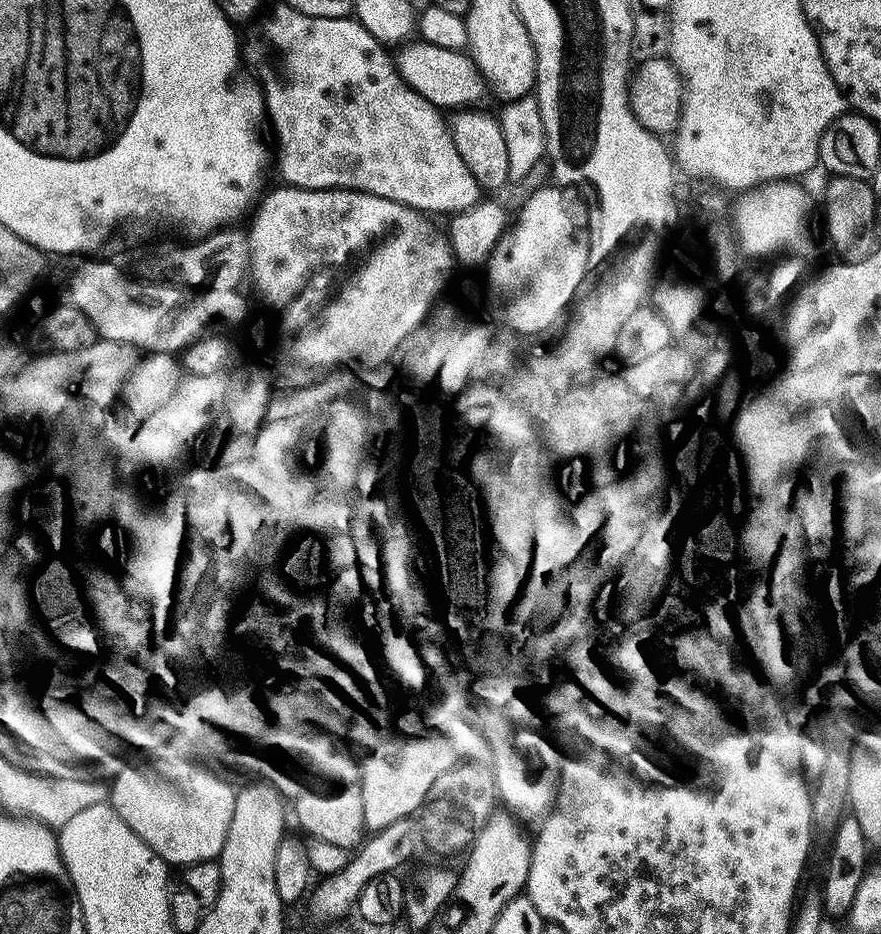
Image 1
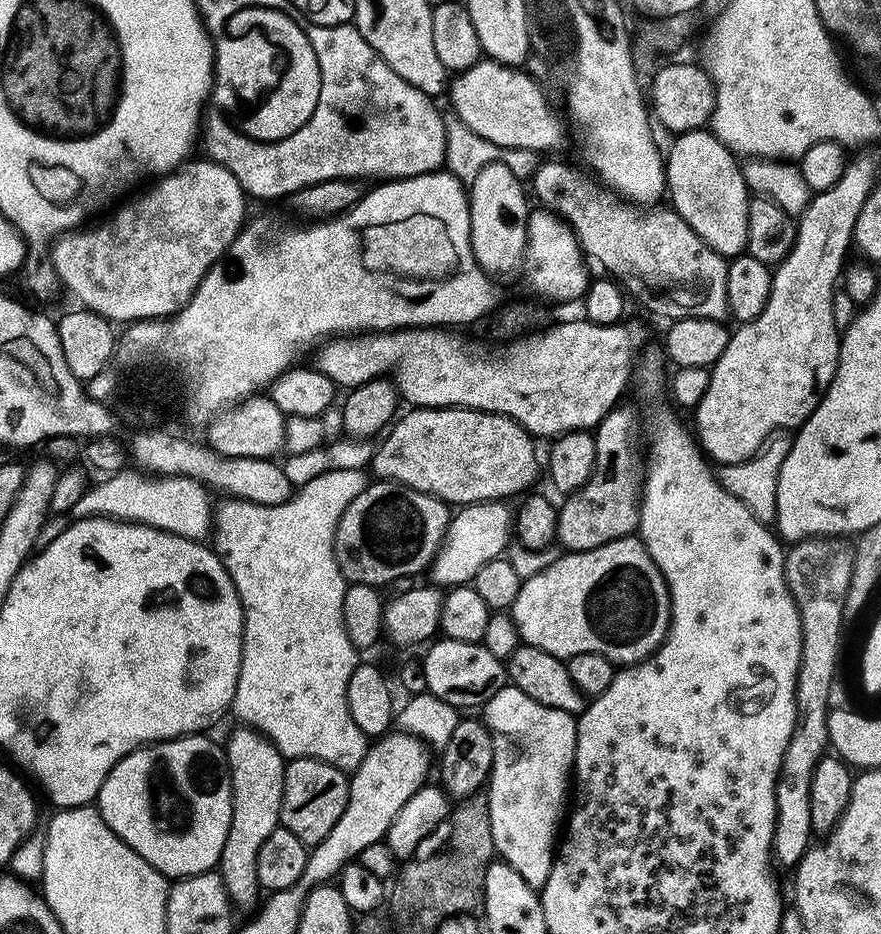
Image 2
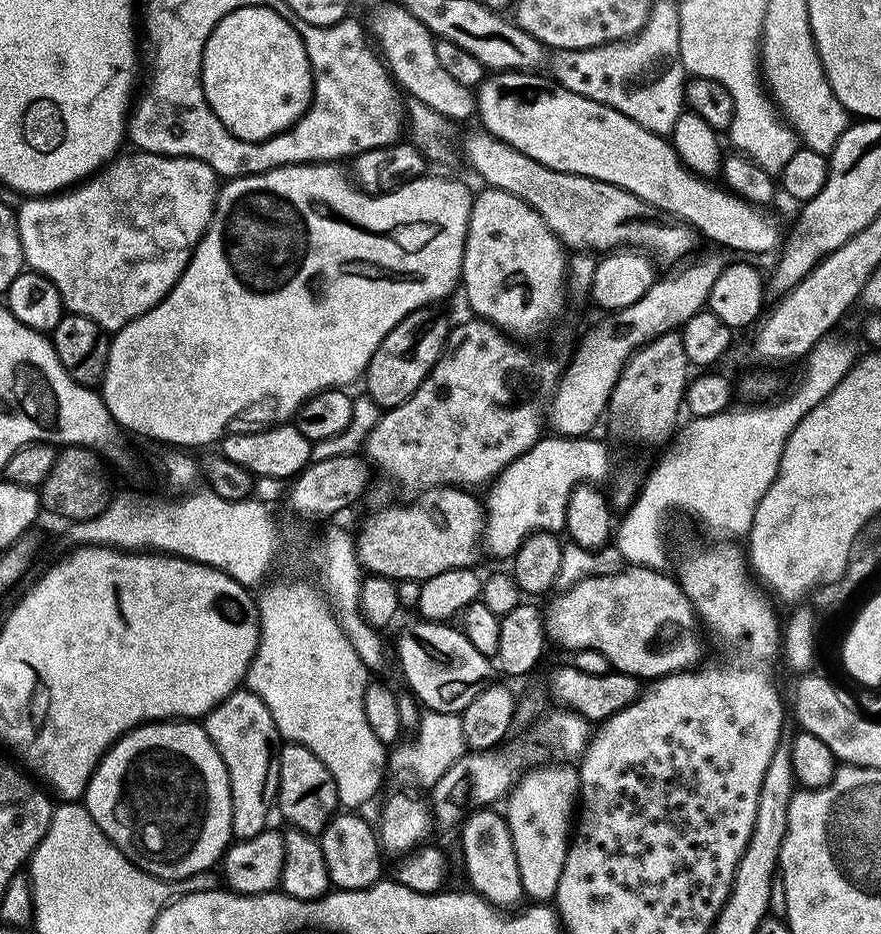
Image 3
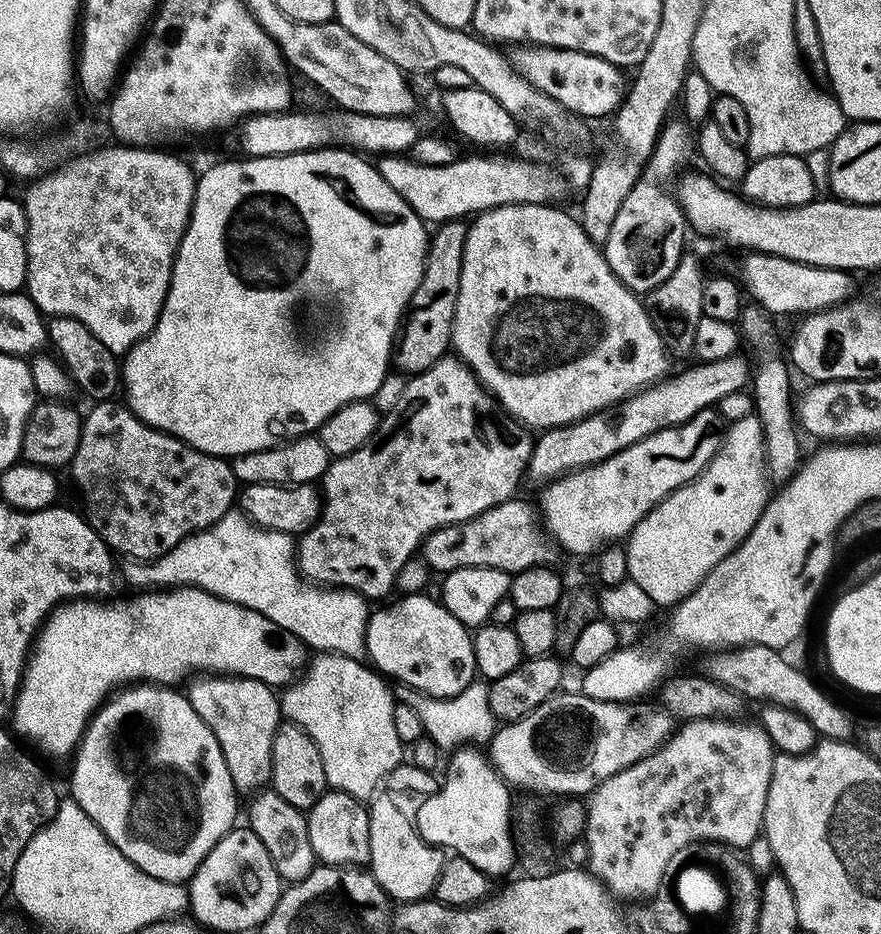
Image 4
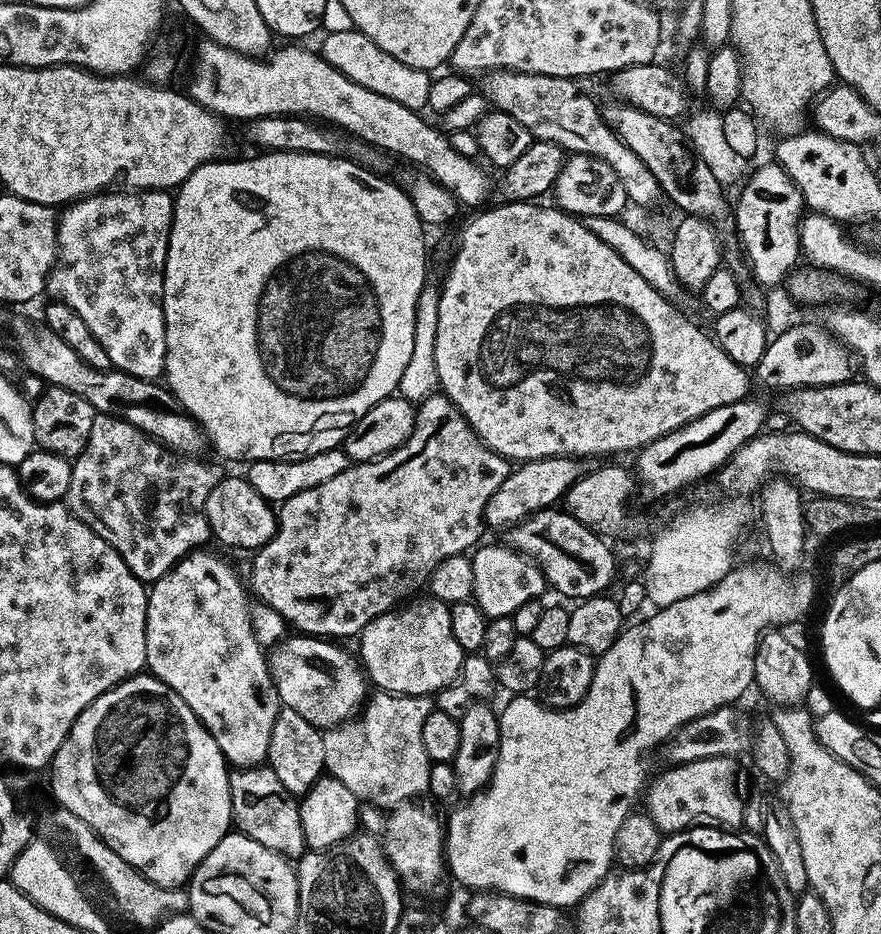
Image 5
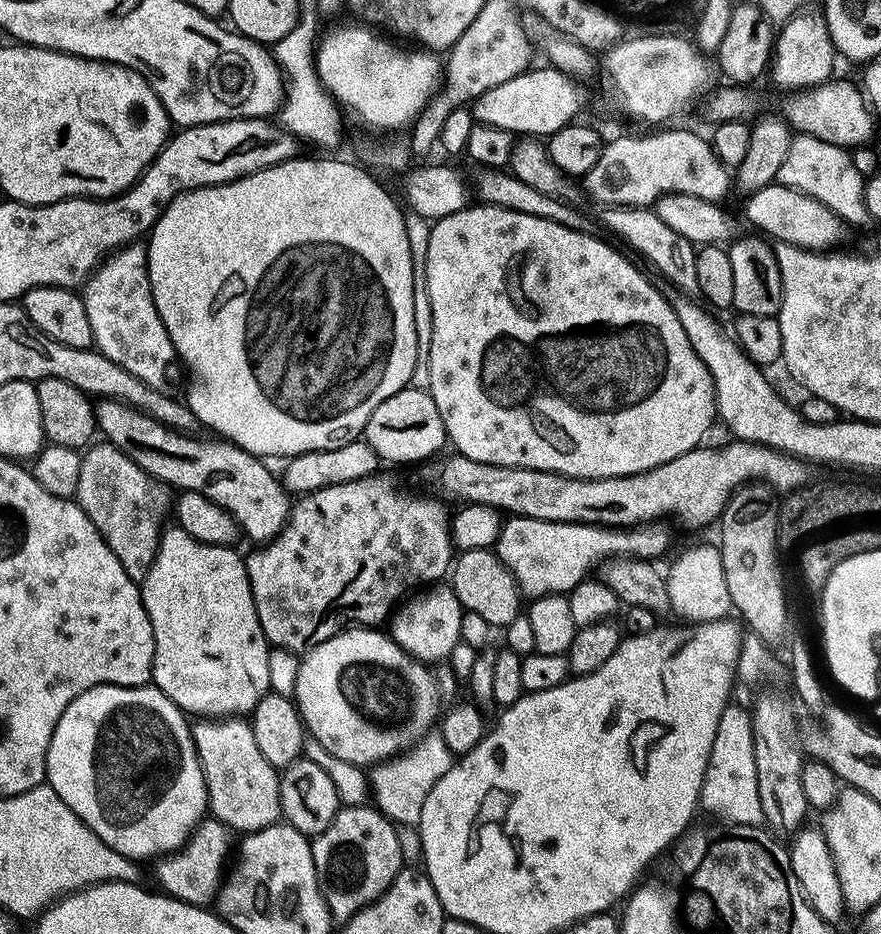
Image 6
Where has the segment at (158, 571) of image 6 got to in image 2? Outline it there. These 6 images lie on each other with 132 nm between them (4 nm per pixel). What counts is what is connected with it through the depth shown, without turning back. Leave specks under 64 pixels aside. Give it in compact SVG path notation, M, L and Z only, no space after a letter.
M236 726L226 743L226 763L232 778L232 817L230 830L226 834L226 846L222 846L218 871L228 896L235 905L240 906L254 903L256 895L262 892L258 878L258 854L262 850L262 842L266 842L266 838L281 827L286 758L263 732Z

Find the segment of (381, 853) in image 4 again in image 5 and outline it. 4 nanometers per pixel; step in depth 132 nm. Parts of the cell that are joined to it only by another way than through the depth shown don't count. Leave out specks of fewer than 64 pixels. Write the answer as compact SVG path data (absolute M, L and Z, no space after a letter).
M404 801L388 815L382 832L384 854L392 869L401 877L401 885L408 893L428 892L440 882L446 870L444 857L444 832L440 827L430 828L428 810L419 801Z

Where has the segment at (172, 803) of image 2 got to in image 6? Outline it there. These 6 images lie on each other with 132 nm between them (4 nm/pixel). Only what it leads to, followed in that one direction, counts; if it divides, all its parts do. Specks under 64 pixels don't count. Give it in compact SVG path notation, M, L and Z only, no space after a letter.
M100 684L74 698L58 718L58 726L54 726L46 780L58 798L106 846L137 862L167 856L181 848L208 812L208 791L189 717L155 686L123 688L121 684Z

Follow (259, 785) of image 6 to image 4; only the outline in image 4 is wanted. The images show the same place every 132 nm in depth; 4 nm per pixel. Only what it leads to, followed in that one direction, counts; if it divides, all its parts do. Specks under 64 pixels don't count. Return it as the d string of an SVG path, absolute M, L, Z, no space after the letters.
M261 790L251 797L248 804L248 820L251 830L258 834L262 846L270 854L274 862L274 870L280 876L281 881L293 884L312 869L317 867L318 861L314 854L314 846L310 846L310 830L308 829L308 817L301 809L290 806L286 798L282 798L277 792Z

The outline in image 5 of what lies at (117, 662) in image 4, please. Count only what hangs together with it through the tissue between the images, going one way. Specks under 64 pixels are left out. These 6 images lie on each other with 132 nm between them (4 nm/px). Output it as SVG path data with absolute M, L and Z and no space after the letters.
M307 634L299 639L300 652L284 652L277 664L275 661L272 683L278 690L283 707L293 708L315 728L331 730L337 724L343 724L365 703L370 689L365 669L353 653L351 656L331 639Z

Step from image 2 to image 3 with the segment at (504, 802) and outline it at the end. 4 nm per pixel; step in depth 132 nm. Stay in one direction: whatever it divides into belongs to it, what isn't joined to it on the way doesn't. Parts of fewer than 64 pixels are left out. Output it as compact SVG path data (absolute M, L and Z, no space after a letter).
M549 765L527 771L509 793L506 800L508 806L504 809L523 890L534 902L548 902L556 895L580 787L579 771L573 765Z

